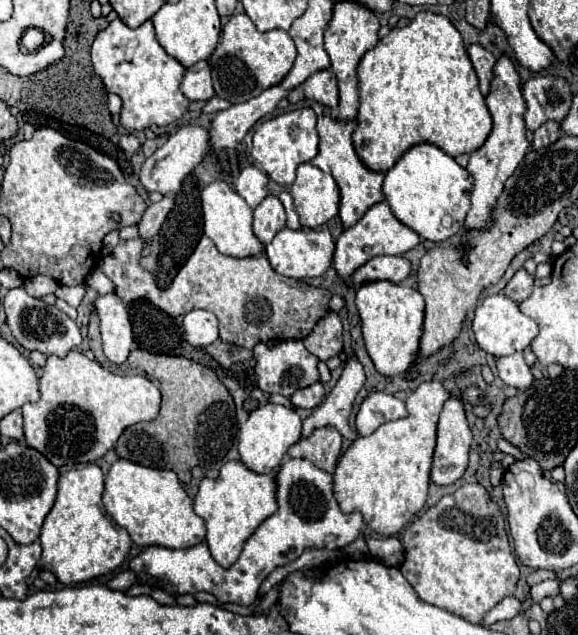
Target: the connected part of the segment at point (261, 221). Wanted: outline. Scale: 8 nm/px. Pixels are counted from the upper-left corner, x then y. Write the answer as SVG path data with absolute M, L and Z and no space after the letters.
M266 196L254 210L254 234L268 244L286 226L286 212L276 196Z

